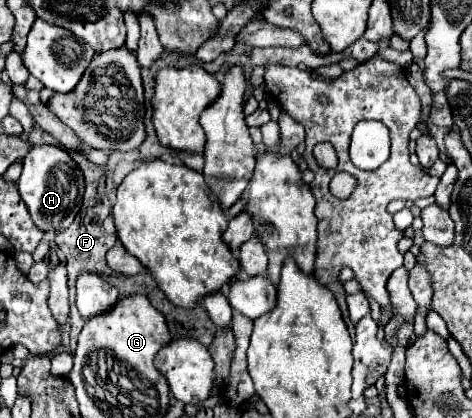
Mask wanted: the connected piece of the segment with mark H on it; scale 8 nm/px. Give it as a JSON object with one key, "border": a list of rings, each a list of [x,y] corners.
{"border":[[[47,144],[33,146],[29,154],[23,158],[23,174],[17,186],[23,202],[29,208],[33,222],[43,232],[67,230],[77,214],[77,208],[81,208],[85,190],[83,172],[77,166],[77,162],[59,146],[47,146]]]}

